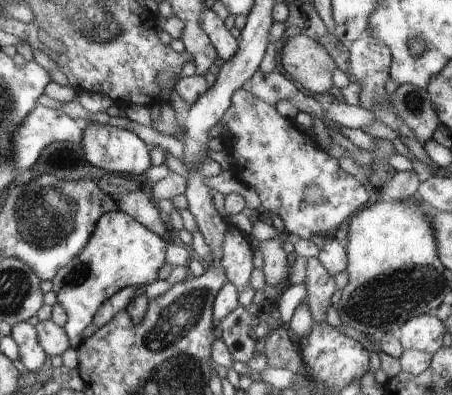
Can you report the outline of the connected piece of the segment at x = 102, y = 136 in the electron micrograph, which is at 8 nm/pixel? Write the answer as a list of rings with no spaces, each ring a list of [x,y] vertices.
[[[91,122],[86,125],[86,130],[82,133],[80,143],[83,146],[87,161],[91,165],[104,169],[106,172],[143,178],[145,169],[149,169],[152,166],[151,161],[149,161],[147,145],[135,133],[123,131],[123,128],[118,128],[117,126],[109,127],[109,124]]]

